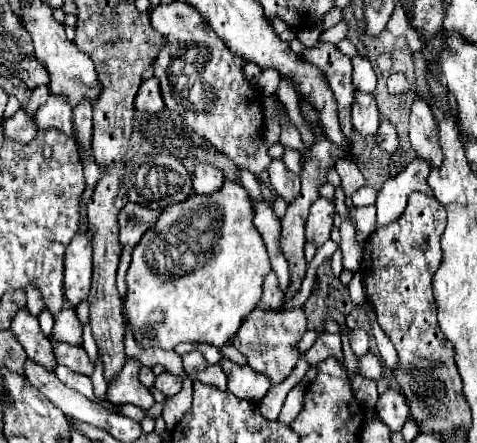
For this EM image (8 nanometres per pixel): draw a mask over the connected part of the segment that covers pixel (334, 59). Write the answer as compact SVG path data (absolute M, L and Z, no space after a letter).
M320 42L316 48L310 48L300 54L304 62L314 64L324 74L330 90L334 92L334 98L338 102L338 118L340 128L346 136L346 142L350 144L352 136L352 122L350 122L350 110L356 94L356 86L352 82L352 62L346 54L340 52L336 44Z

